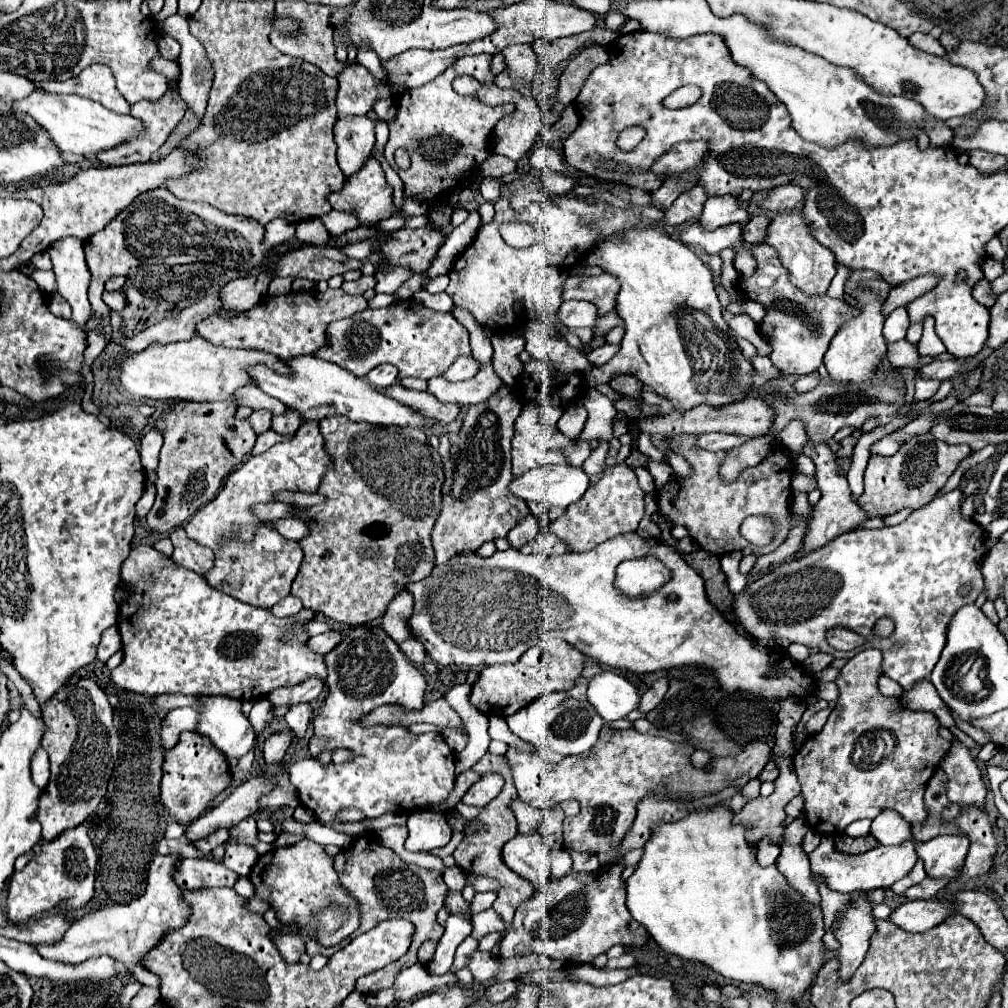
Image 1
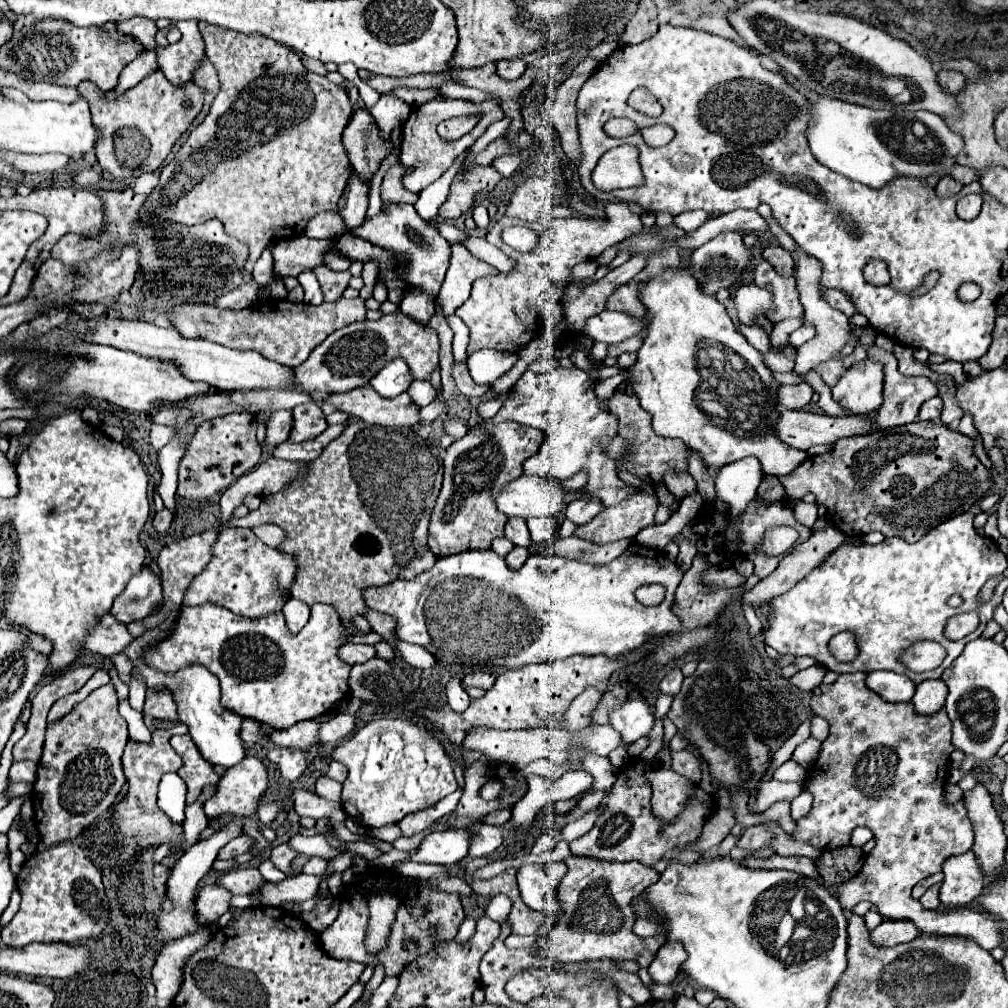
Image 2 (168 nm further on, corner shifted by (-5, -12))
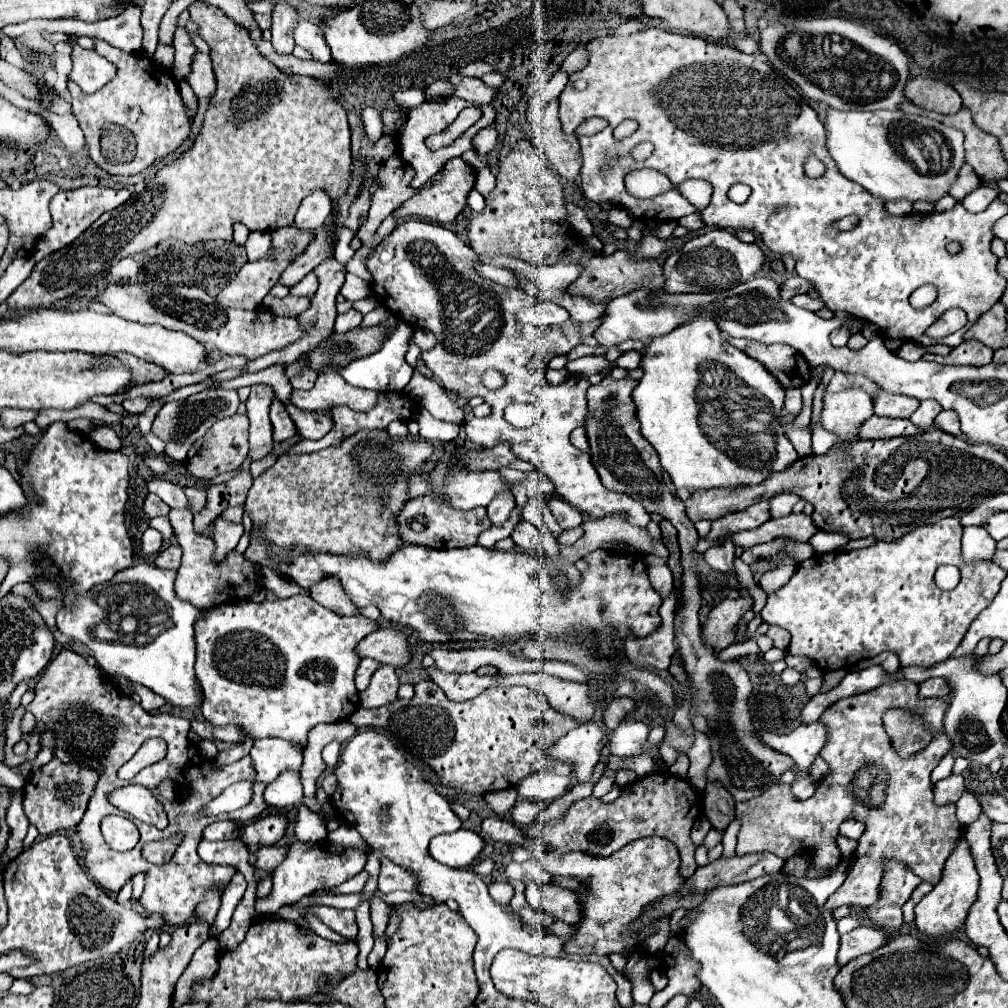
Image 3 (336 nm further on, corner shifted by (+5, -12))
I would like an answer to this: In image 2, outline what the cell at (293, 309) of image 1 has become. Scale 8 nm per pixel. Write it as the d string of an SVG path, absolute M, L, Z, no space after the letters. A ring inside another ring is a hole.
M340 298L336 302L324 302L320 306L294 304L288 300L264 300L260 304L242 310L220 310L214 304L178 304L172 308L172 324L188 338L204 338L234 350L254 350L264 358L278 364L296 368L310 352L334 330L362 320L366 314L364 300Z

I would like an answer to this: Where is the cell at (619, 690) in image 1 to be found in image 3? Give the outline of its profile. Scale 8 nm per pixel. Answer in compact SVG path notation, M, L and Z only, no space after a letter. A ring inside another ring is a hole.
M622 720L616 730L612 730L608 740L608 750L612 756L630 756L640 754L648 738L648 726L640 720Z

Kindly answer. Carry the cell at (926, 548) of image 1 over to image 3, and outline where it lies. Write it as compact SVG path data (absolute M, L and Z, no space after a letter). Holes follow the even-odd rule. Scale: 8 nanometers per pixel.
M954 516L954 518L944 518L944 520L940 520L938 524L932 524L932 526L916 528L916 530L912 530L910 534L902 536L898 542L876 542L876 544L872 544L872 546L868 546L868 548L850 550L850 552L846 552L846 550L834 550L834 552L828 552L828 554L814 554L810 560L804 560L804 562L798 564L794 576L790 578L790 582L788 582L784 588L780 588L778 592L774 592L774 594L768 596L768 602L766 602L764 610L762 610L762 618L764 618L764 622L782 626L782 628L786 628L786 630L790 632L792 642L790 642L790 646L788 646L788 654L792 654L792 656L804 656L804 658L808 658L808 660L810 660L812 664L816 664L816 666L822 666L822 662L824 662L824 670L826 670L826 672L828 672L828 670L838 670L840 666L842 666L844 670L852 670L852 668L856 668L856 664L858 664L860 660L874 658L874 656L878 656L878 654L882 654L882 652L894 652L894 654L900 658L900 666L902 666L902 668L906 668L906 666L924 666L924 668L930 668L930 666L934 666L934 664L940 664L940 662L948 660L948 658L954 654L954 650L960 646L964 634L968 632L970 624L978 618L978 614L980 614L984 608L990 606L990 602L996 598L996 594L998 594L998 590L1000 590L1002 580L1006 578L1006 570L1000 568L998 564L990 562L990 560L978 562L978 564L966 564L966 562L962 560L962 544L960 544L960 538L962 538L962 524L960 524L960 518ZM942 564L954 564L954 566L958 566L960 576L962 576L962 578L960 578L960 584L958 584L954 590L950 590L950 592L940 590L940 588L936 586L936 582L934 582L934 572L936 572L936 568L942 566Z

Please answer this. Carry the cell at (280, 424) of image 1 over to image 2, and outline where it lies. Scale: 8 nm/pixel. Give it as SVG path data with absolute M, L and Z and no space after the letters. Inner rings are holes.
M316 402L296 406L292 412L294 412L294 426L290 442L304 442L308 438L322 434L328 428L326 416Z

